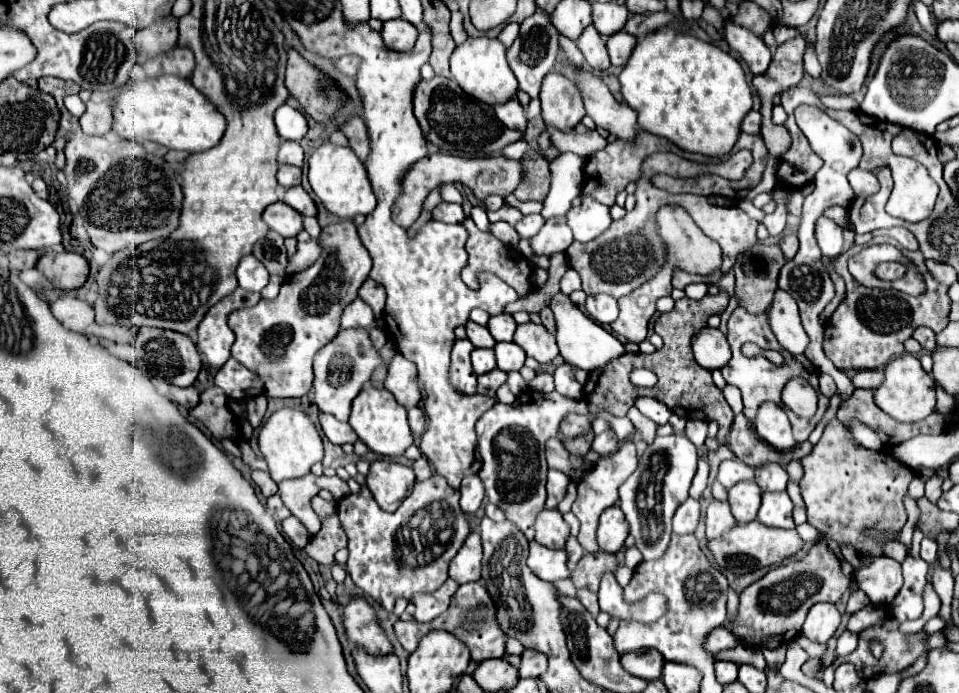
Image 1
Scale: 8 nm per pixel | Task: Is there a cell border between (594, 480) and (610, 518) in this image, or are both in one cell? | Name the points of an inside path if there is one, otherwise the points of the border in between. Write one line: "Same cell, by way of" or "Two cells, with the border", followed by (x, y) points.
Two cells, with the border (600, 550), (596, 540), (596, 532), (601, 513), (605, 509), (618, 504)

